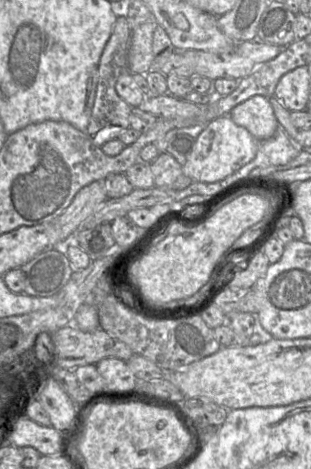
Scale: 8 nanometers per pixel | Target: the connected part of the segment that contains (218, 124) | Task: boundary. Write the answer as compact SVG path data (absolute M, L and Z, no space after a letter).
M229 115L219 116L207 123L196 138L194 149L182 170L193 182L218 182L252 161L257 149L258 141L247 129L235 124Z

